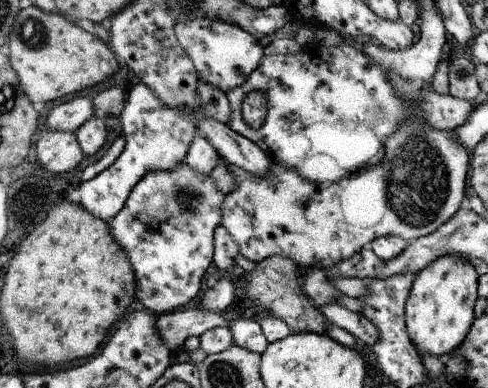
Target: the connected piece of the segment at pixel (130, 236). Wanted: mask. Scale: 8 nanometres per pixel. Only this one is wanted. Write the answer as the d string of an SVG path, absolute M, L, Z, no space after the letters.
M182 163L174 171L150 171L133 187L124 209L112 219L109 227L114 239L126 251L133 271L137 273L137 297L139 305L155 315L166 315L176 309L184 309L192 299L197 299L202 287L202 277L212 263L214 231L221 225L222 203L225 195L209 175L200 175L192 167Z

